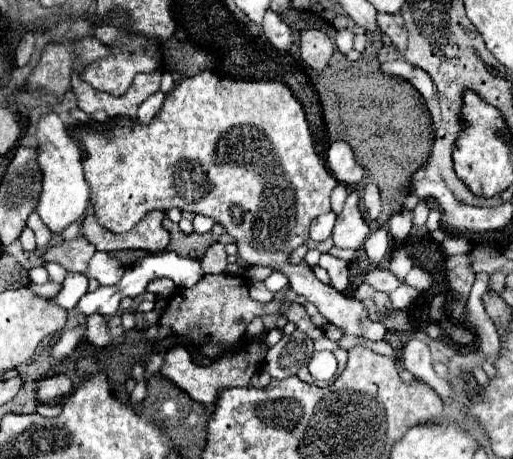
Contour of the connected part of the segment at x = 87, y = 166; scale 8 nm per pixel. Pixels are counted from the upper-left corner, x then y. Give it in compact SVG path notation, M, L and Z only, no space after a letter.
M201 71L197 75L191 75L191 77L185 77L171 93L167 93L165 101L163 101L163 107L161 111L155 115L155 119L147 125L141 125L137 121L131 121L131 119L125 119L125 117L117 117L115 119L117 125L109 125L109 129L103 129L103 131L97 131L95 127L89 127L89 125L77 125L73 127L71 135L79 141L83 153L85 153L85 159L83 159L83 169L85 169L85 179L89 183L89 205L95 209L95 219L99 225L111 229L113 233L125 233L129 229L133 229L133 225L137 225L137 221L141 221L141 217L145 217L145 213L151 213L153 209L157 211L169 211L173 207L179 207L181 211L189 211L189 213L199 213L199 215L207 215L211 219L215 219L219 225L225 227L225 231L235 237L235 243L239 247L239 259L247 265L267 265L271 267L273 271L281 271L287 275L289 279L289 287L297 293L297 295L303 295L307 301L311 301L319 311L321 315L341 327L345 333L349 335L355 335L355 337L361 337L361 325L359 325L359 319L361 317L367 317L365 313L365 307L361 303L357 303L353 297L347 297L339 291L335 291L331 285L323 285L311 271L311 267L301 261L301 263L291 263L289 255L299 247L303 245L307 239L309 239L309 225L315 217L319 217L321 213L329 213L331 211L331 205L329 205L329 197L331 197L331 191L335 189L337 181L327 173L325 165L321 163L321 159L317 157L315 153L315 147L313 147L313 137L311 137L311 131L309 131L309 123L307 123L307 117L305 117L305 111L301 107L301 103L293 97L293 93L279 81L235 81L235 79L223 79L219 75L215 75L213 71Z

